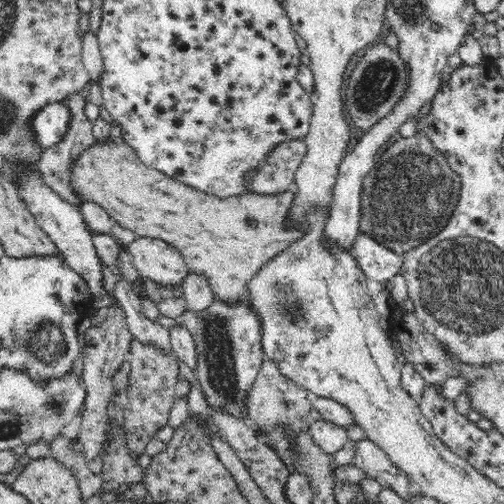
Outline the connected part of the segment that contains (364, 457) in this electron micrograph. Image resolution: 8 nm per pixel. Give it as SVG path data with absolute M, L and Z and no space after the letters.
M370 440L357 442L358 453L352 464L357 466L369 478L380 482L382 487L392 489L404 500L408 501L416 494L410 489L410 479L407 474L398 468L390 458Z

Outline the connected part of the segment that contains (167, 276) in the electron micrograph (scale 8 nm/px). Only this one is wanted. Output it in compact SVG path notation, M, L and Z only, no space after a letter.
M137 237L125 249L132 255L132 264L142 278L150 279L162 289L182 287L184 277L188 275L189 268L184 262L184 257L167 242L150 237Z

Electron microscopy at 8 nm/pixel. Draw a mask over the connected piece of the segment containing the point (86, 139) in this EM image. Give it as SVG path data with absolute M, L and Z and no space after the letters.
M82 91L72 92L68 94L64 100L61 101L68 107L68 112L71 114L71 122L68 123L68 130L64 134L62 140L52 146L43 150L36 167L41 172L43 179L47 185L58 194L63 197L64 200L71 202L72 204L80 205L82 202L72 191L70 187L70 168L72 168L72 160L76 160L80 156L80 152L84 152L84 148L92 146L95 140L106 140L110 137L110 124L99 117L93 124L88 118L86 108L88 107L87 98Z

